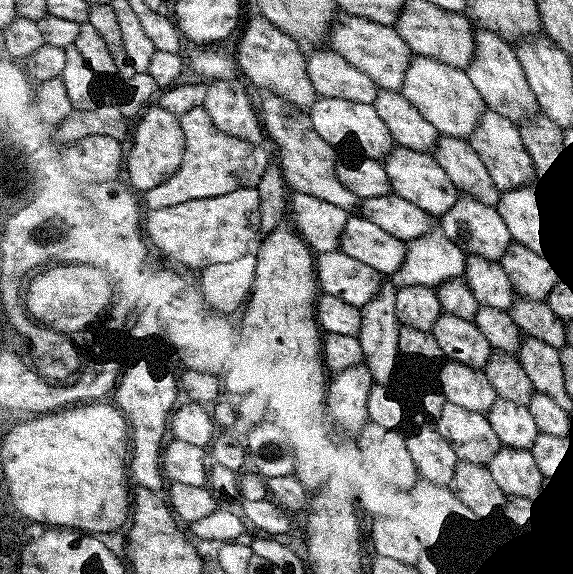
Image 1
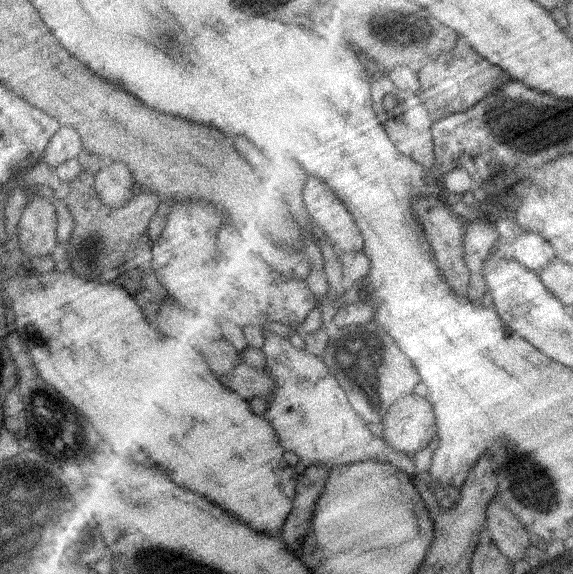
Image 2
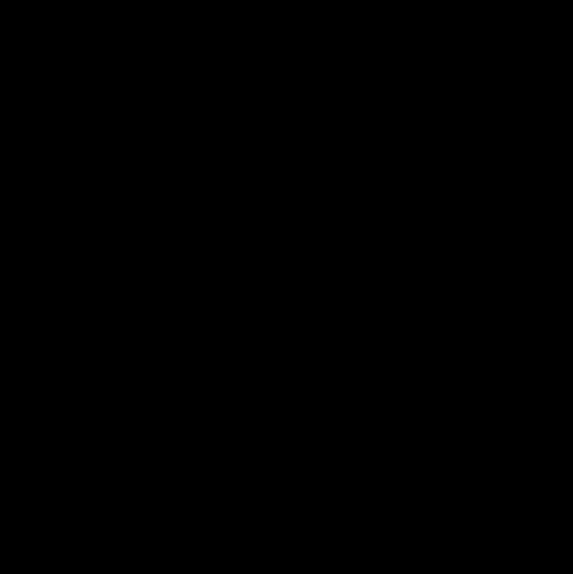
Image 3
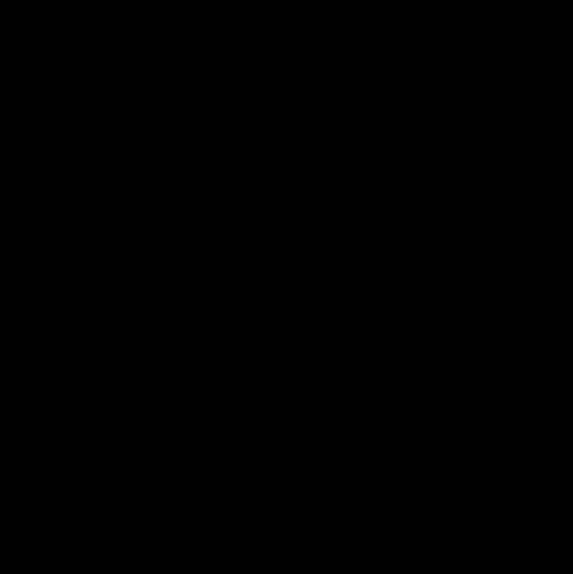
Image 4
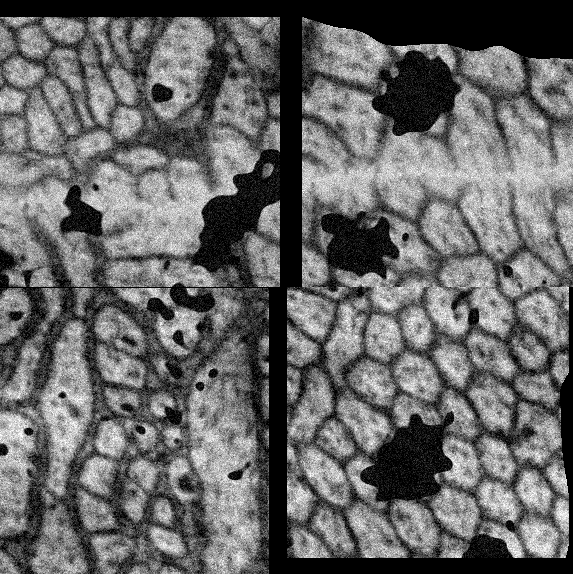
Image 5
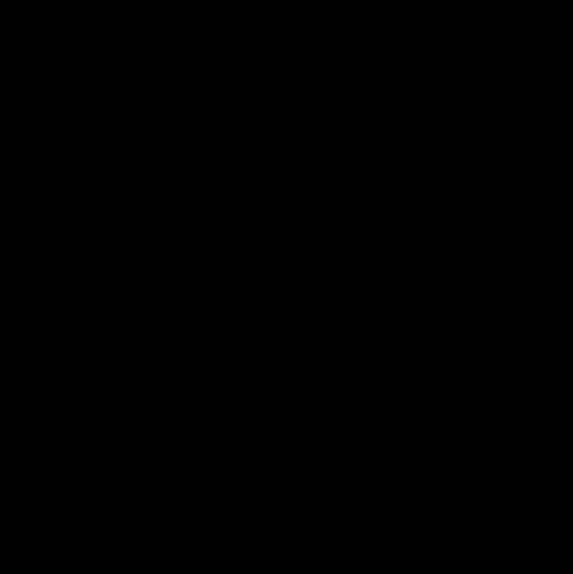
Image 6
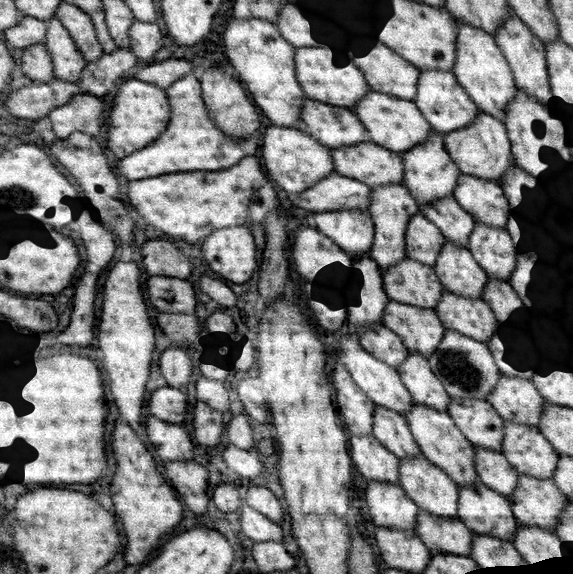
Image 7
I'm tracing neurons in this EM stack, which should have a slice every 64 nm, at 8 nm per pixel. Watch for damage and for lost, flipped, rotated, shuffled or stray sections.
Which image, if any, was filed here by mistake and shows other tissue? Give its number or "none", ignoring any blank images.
2

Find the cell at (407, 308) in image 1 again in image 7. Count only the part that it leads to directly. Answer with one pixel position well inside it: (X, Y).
(424, 241)

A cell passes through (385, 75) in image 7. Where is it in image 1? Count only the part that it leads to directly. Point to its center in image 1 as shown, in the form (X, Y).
(409, 128)

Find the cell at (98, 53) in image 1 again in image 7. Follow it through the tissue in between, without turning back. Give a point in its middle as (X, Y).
(80, 24)

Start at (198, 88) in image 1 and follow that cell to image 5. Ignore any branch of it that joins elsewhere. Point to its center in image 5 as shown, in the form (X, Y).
(139, 159)

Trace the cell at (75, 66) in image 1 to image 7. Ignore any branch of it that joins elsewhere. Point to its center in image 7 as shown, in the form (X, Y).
(68, 62)

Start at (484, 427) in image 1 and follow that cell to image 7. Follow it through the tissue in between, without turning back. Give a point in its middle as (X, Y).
(466, 368)

